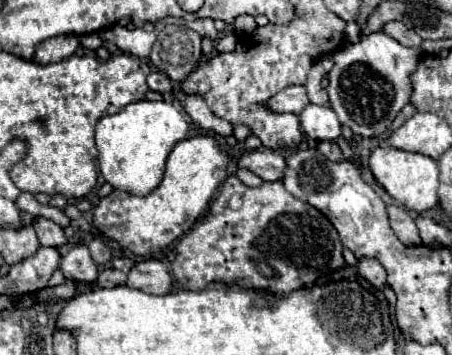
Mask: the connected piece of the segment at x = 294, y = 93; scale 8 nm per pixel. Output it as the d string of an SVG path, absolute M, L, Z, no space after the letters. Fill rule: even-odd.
M287 87L285 91L279 91L269 101L265 101L265 107L273 113L299 115L307 103L309 99L305 95L305 87Z

